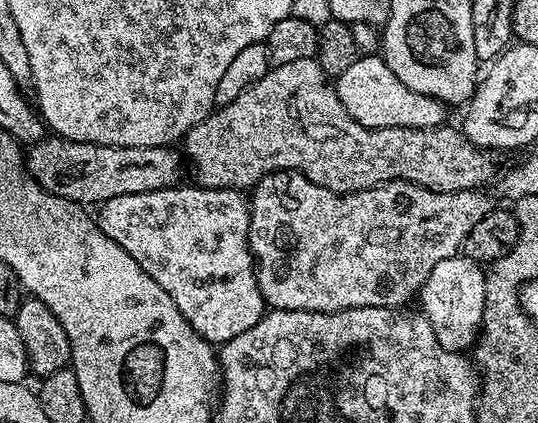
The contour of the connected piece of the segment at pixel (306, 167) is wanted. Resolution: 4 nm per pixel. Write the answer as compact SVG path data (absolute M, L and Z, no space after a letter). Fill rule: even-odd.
M298 58L298 62L286 62L269 67L268 73L258 82L254 82L234 102L221 104L206 119L198 122L198 126L184 135L182 141L182 152L186 157L186 164L192 167L192 176L197 185L201 188L234 188L237 190L251 190L256 187L258 181L269 172L300 172L309 180L318 186L326 186L335 192L361 192L364 188L376 188L379 184L385 184L391 180L408 180L412 184L420 184L424 188L429 188L435 192L467 192L469 190L480 190L485 187L484 183L492 176L492 156L491 151L478 148L464 136L459 127L448 128L441 126L439 128L367 128L362 126L342 106L342 102L336 93L335 83L324 73L322 66L314 58Z

